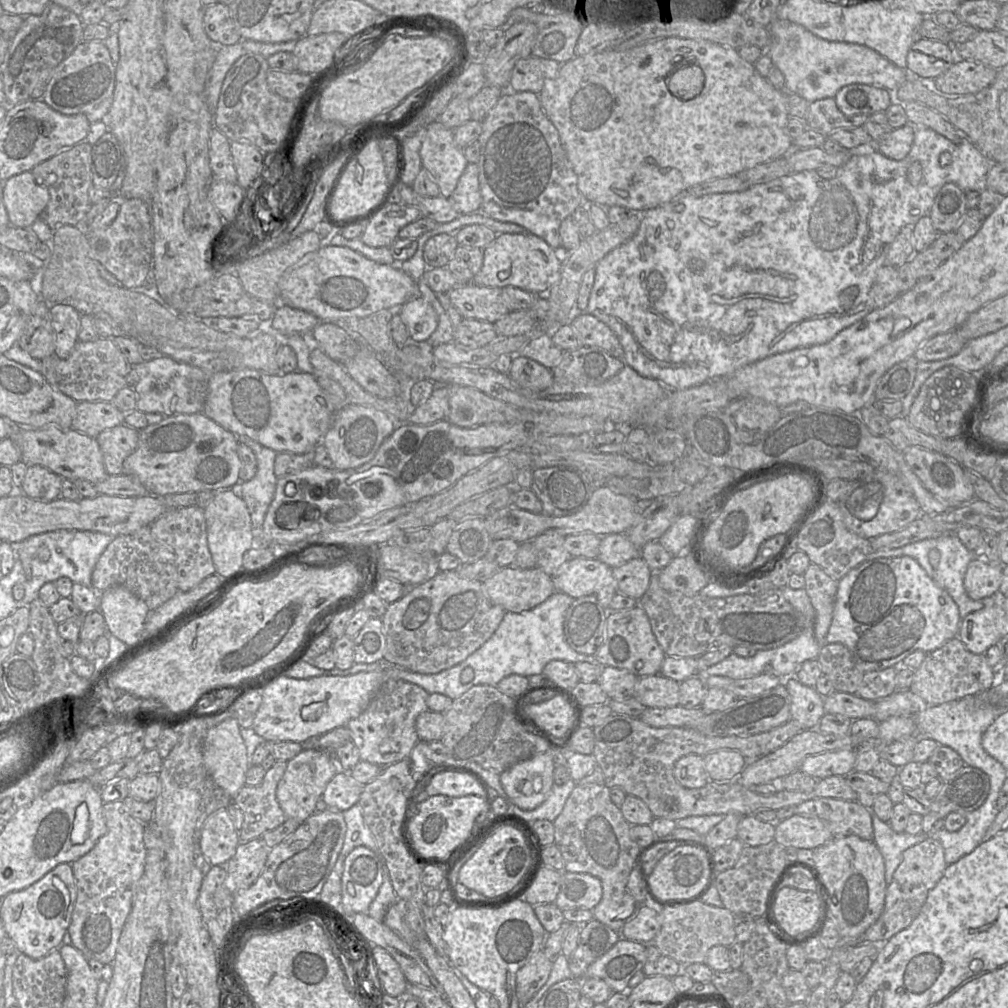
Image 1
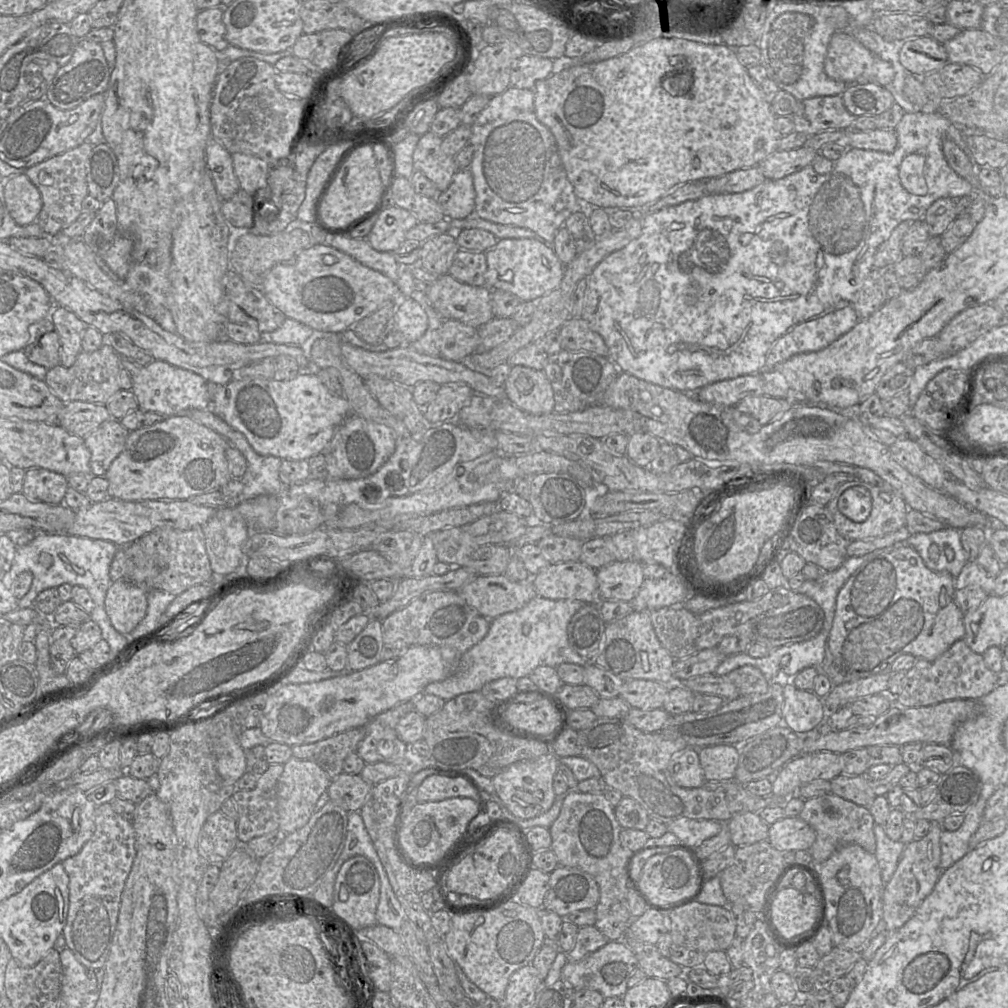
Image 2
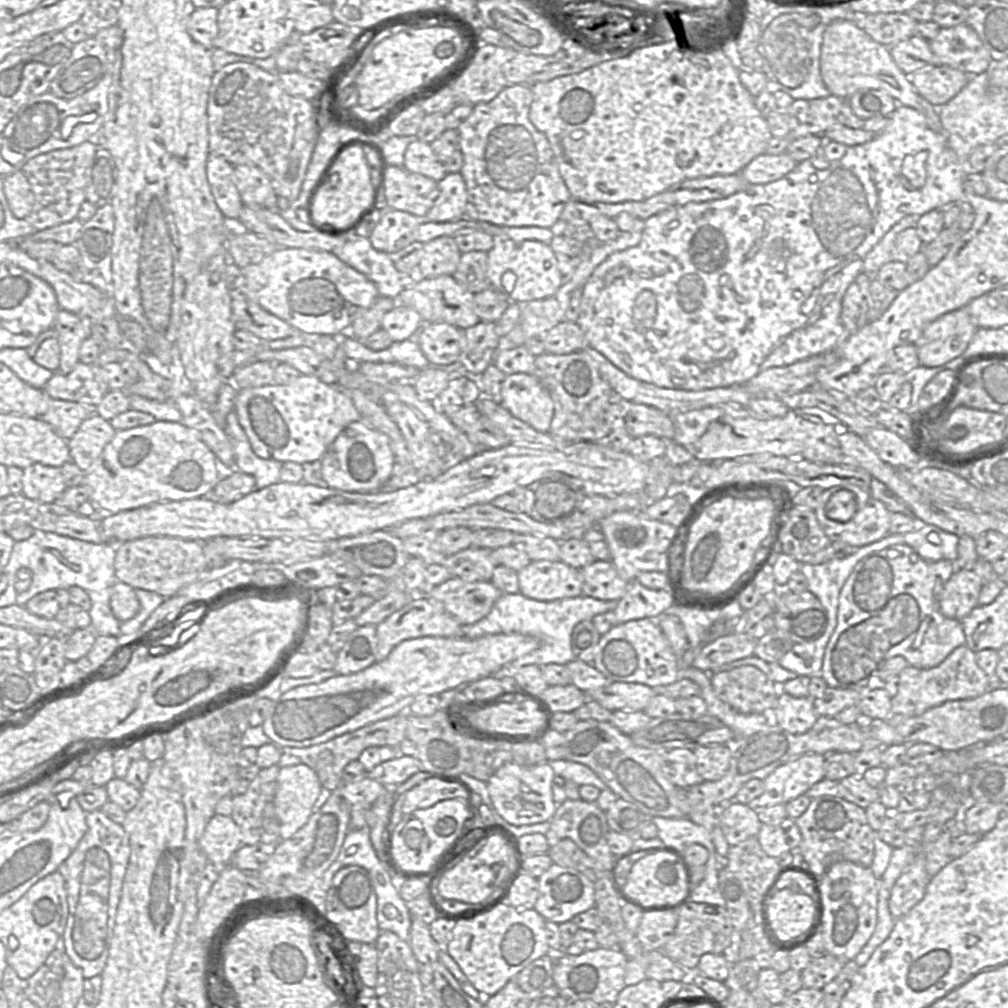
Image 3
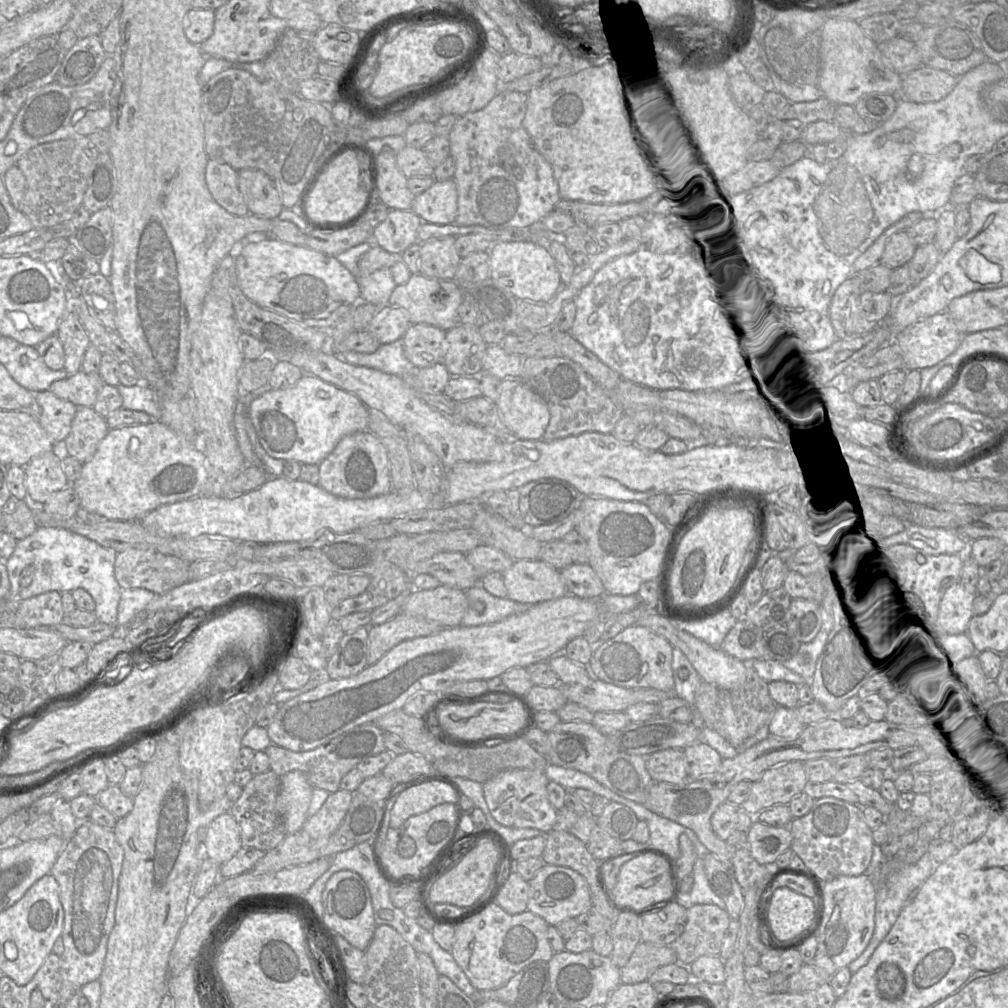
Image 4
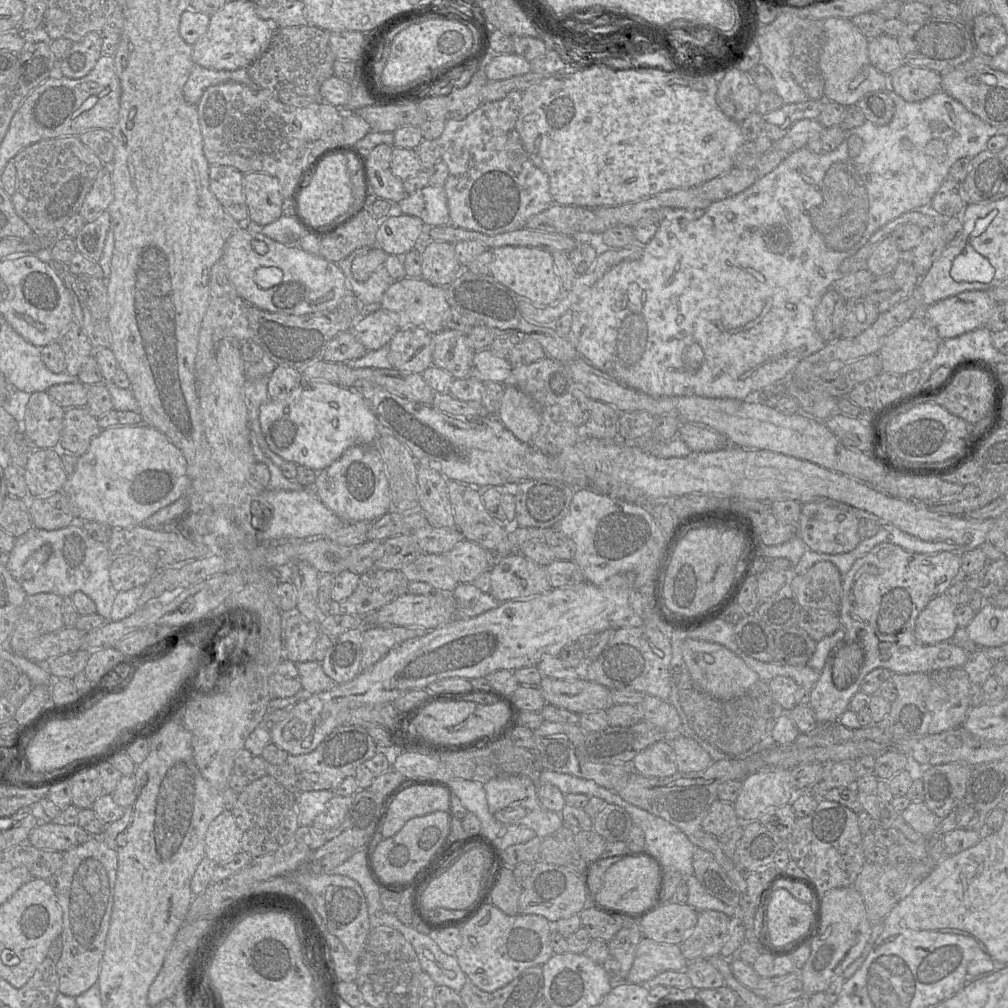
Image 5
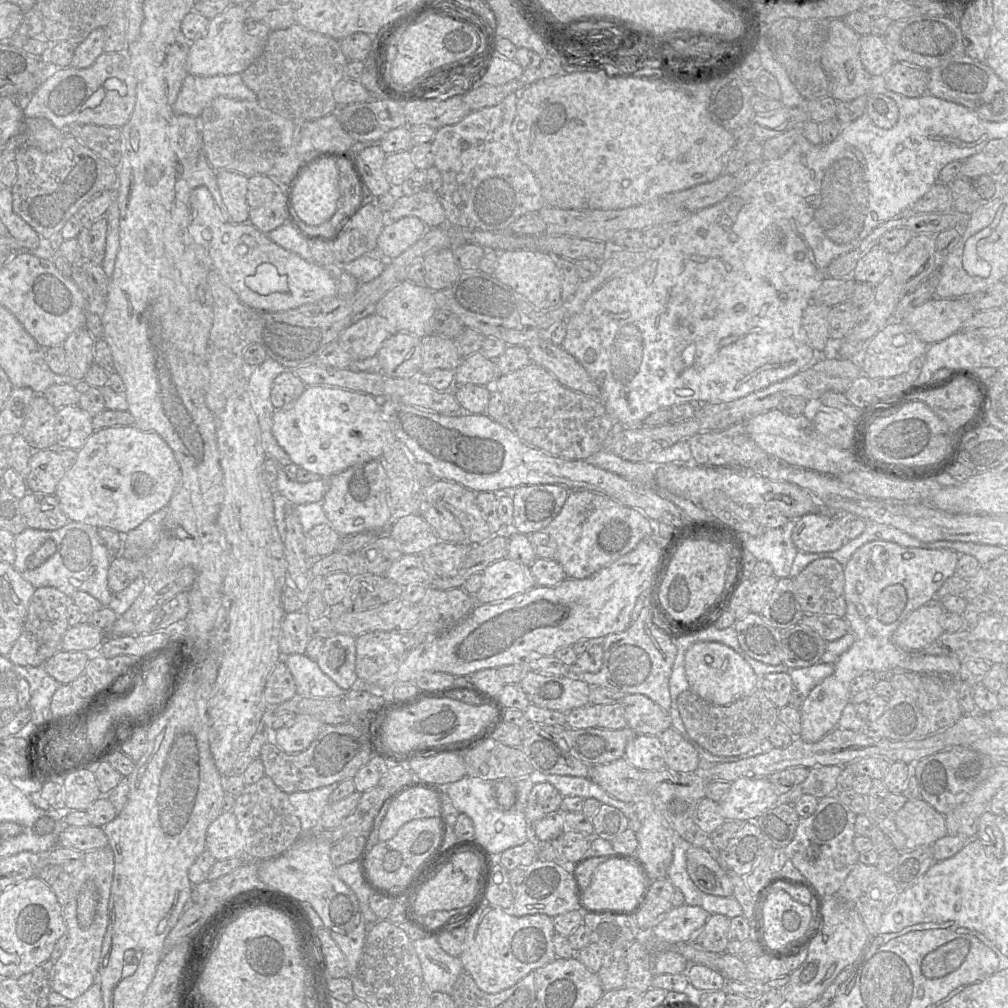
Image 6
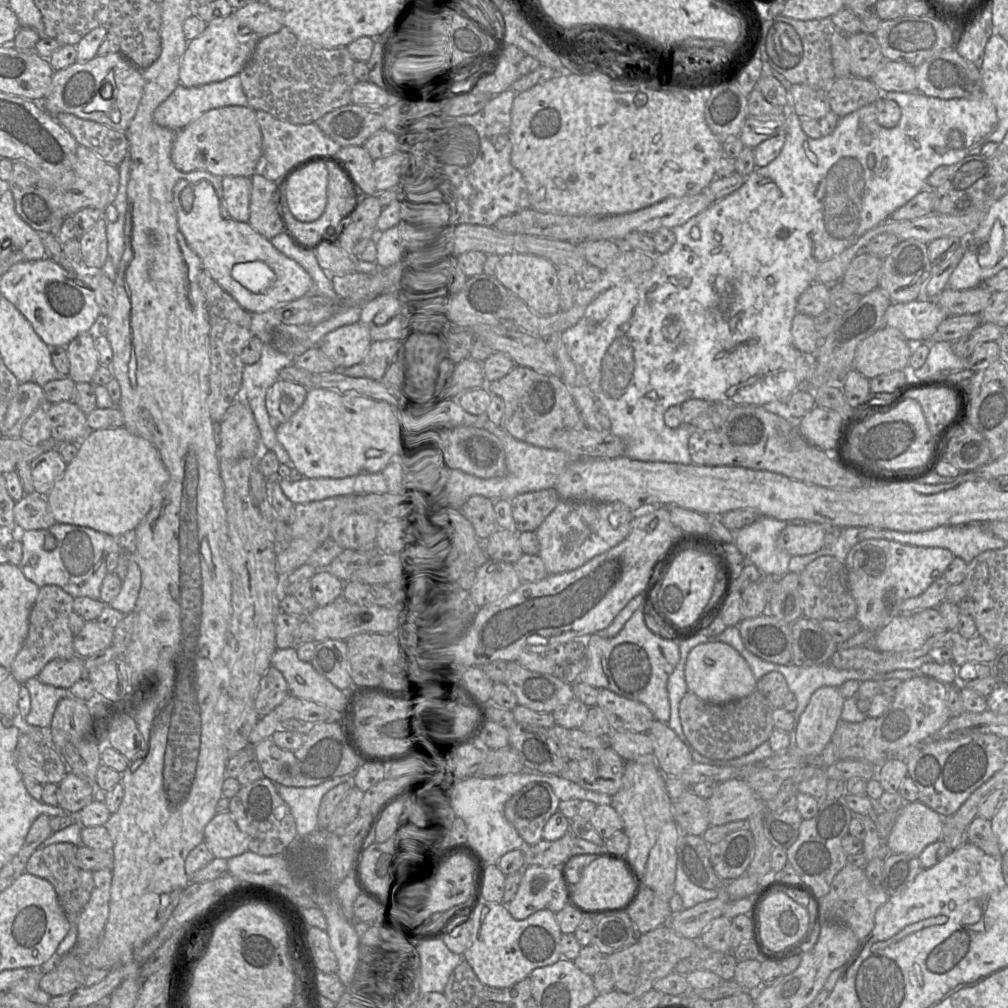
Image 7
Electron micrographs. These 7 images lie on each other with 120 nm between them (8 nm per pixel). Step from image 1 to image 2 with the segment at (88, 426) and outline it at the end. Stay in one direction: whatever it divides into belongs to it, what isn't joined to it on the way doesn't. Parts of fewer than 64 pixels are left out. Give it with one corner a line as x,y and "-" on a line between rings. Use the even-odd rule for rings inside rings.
82,401
64,403
58,424
70,434
85,439
111,418
106,405

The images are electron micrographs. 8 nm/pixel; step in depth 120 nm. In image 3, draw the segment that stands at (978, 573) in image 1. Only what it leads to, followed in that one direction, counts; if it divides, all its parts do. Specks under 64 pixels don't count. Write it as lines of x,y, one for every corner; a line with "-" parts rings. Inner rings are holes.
956,569
941,593
941,613
960,621
978,605
983,585
984,581
974,570

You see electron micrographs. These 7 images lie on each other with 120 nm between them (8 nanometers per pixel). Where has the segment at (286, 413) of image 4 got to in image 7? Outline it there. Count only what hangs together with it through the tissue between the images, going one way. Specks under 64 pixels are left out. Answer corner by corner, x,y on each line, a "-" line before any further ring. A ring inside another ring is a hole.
311,387
308,389
303,405
286,422
277,424
276,437
279,443
285,448
294,466
308,478
347,478
362,473
379,473
392,461
401,457
406,450
406,423
403,419
402,408
385,401
379,401
368,397
350,396
334,390

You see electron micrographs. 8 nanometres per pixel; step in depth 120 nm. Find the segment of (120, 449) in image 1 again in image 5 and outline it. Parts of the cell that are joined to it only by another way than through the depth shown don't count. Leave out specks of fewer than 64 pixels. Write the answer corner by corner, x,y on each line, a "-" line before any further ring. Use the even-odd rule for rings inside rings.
86,407
67,408
58,448
62,453
80,457
100,431
97,418
92,416

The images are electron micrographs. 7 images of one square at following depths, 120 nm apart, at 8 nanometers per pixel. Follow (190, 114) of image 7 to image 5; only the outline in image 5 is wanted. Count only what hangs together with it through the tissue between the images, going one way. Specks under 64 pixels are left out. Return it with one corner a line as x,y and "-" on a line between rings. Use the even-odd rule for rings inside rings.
194,65
183,88
184,99
189,104
197,105
207,88
225,82
240,83
253,91
262,89
249,77
247,68
214,70

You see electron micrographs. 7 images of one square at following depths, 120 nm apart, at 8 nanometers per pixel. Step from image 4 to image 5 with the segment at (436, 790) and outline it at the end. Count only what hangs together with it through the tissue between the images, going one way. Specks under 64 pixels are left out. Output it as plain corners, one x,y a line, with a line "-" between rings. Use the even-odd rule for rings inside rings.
412,785
400,791
391,801
382,827
382,838
398,833
414,817
446,811
450,798
437,786

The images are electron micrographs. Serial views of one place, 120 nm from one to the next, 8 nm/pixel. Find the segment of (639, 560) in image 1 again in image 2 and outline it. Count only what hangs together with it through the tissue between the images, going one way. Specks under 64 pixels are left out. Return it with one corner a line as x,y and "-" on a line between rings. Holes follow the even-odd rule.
626,560
623,562
613,561
596,570
602,600
631,602
639,593
646,579
643,573
643,566
643,564
636,560

